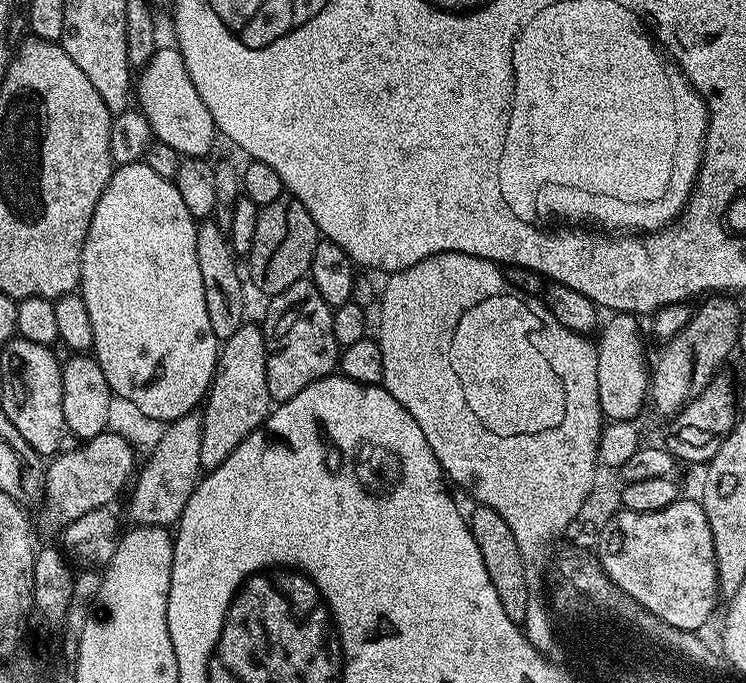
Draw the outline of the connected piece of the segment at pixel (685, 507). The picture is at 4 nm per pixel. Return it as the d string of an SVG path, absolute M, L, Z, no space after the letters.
M681 498L657 512L620 510L600 536L598 555L605 574L614 583L670 626L696 632L711 618L718 601L714 538L710 534L710 522L706 522L704 508L695 499Z

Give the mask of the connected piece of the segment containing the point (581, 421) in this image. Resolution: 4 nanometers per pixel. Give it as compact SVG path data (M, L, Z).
M443 252L434 254L414 266L401 272L391 273L378 296L380 306L380 336L378 343L382 350L382 370L384 371L383 388L401 404L418 422L418 430L426 434L426 442L440 463L440 469L453 485L461 484L466 491L472 492L477 505L484 505L497 511L510 526L514 538L520 547L521 558L527 565L527 578L535 582L539 578L540 568L549 563L554 548L551 544L564 532L568 523L575 521L588 496L590 479L598 476L596 460L598 460L598 444L600 433L604 427L604 417L599 406L598 396L598 352L597 345L587 335L571 332L550 314L543 303L535 296L527 296L508 280L495 260L487 260L481 256Z

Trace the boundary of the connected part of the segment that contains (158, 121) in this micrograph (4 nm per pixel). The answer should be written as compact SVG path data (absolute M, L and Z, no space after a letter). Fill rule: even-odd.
M157 47L150 62L139 69L134 96L140 99L139 111L148 120L151 133L159 143L170 146L184 158L209 155L207 152L211 150L212 143L218 140L216 123L214 118L210 118L210 110L206 110L206 102L202 102L198 90L194 90L194 82L190 82L190 74L179 48Z

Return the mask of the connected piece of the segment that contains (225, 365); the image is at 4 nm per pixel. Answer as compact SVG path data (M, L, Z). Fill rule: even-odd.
M259 323L241 324L230 338L223 341L218 352L216 372L212 375L212 387L203 401L202 458L204 470L217 468L251 432L263 425L270 415L273 403L266 386L266 362L268 351L264 345L264 329Z

